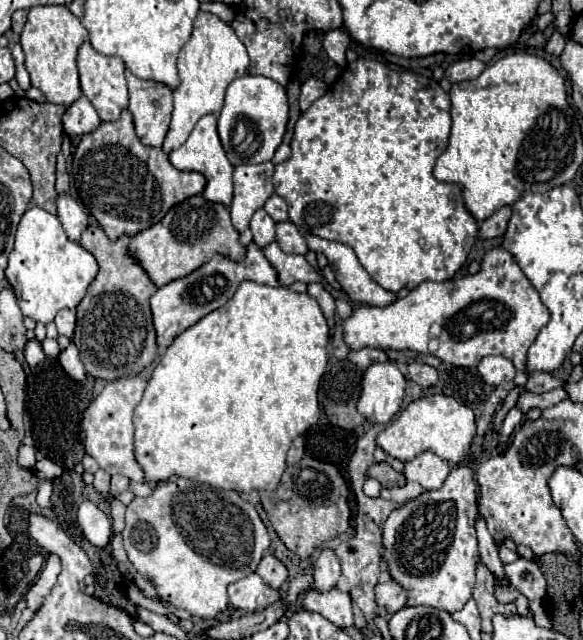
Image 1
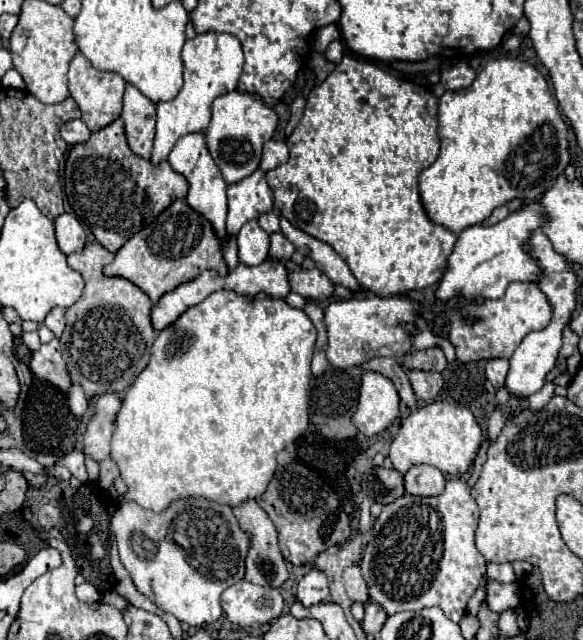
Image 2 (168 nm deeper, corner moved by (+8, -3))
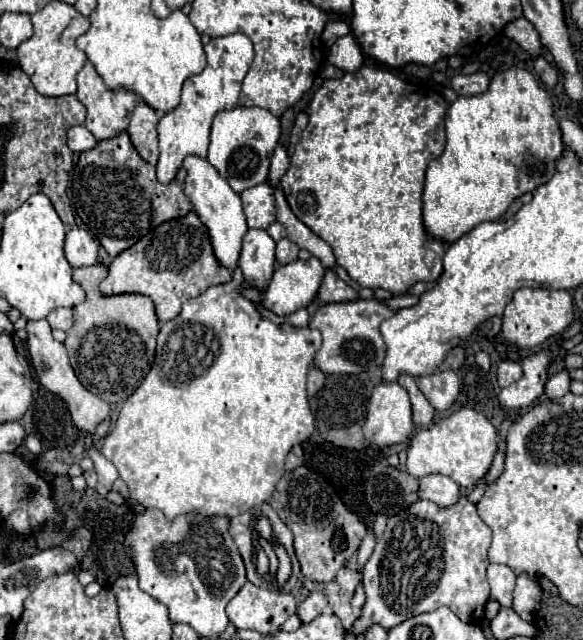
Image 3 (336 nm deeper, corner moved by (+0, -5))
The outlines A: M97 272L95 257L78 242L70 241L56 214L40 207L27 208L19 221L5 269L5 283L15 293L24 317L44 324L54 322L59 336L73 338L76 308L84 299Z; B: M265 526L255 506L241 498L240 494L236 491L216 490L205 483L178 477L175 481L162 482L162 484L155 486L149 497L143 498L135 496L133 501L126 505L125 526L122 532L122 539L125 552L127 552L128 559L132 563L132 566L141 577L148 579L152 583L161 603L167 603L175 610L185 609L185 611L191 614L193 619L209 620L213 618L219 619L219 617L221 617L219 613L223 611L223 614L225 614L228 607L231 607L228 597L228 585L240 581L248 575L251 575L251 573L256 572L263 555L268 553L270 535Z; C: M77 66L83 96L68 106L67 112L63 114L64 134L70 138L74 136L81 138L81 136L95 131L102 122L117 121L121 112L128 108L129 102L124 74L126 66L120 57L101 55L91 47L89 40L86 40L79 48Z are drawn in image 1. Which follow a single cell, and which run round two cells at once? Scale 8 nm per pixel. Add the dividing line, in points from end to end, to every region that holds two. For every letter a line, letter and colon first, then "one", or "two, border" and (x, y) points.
A: two, border (75, 310), (66, 307), (61, 308), (55, 314), (54, 321)
B: one
C: two, border (83, 96), (94, 107), (101, 122)

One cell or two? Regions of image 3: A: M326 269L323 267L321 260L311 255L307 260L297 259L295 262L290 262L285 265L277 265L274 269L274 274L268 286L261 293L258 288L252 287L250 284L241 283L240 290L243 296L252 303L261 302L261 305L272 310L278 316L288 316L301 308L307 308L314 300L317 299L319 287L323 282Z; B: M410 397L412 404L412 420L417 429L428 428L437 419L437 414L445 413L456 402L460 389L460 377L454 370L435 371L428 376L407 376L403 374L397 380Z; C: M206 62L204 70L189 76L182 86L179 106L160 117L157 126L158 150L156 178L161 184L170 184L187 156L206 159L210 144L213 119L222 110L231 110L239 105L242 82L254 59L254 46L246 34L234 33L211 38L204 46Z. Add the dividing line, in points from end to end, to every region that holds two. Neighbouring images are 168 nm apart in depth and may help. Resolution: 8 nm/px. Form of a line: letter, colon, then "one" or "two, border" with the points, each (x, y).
A: one
B: two, border (415, 378), (416, 386), (437, 413)
C: one

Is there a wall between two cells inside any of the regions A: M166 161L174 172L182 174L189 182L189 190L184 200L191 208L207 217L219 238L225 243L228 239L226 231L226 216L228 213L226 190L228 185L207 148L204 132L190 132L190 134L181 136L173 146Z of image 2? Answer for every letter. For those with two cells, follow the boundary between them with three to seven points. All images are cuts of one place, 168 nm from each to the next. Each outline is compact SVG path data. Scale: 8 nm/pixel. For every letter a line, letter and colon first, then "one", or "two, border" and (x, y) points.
A: one

